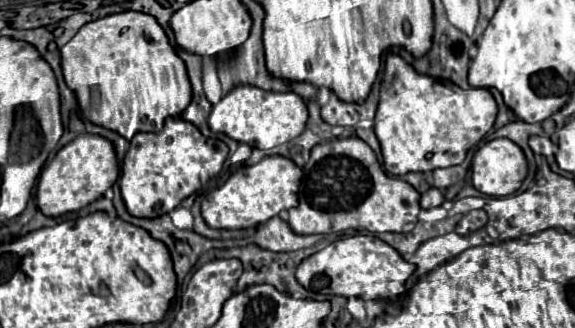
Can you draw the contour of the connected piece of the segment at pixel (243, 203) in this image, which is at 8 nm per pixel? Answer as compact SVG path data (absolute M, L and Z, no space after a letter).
M272 155L264 157L256 165L246 165L238 169L220 189L204 197L202 217L212 229L248 229L256 227L280 211L298 205L298 187L302 179L302 169L294 161Z

